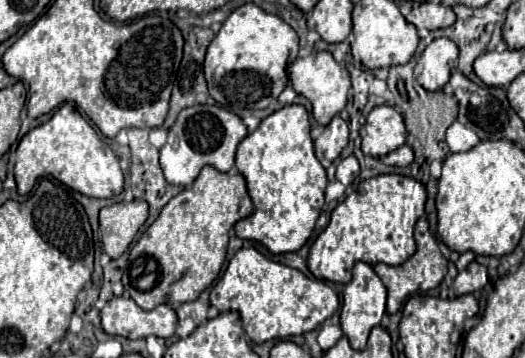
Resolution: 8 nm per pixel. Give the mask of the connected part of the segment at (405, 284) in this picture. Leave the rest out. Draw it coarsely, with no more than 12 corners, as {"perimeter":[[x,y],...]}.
{"perimeter":[[426,217],[416,253],[398,267],[374,265],[388,289],[386,313],[440,285],[448,273]]}

